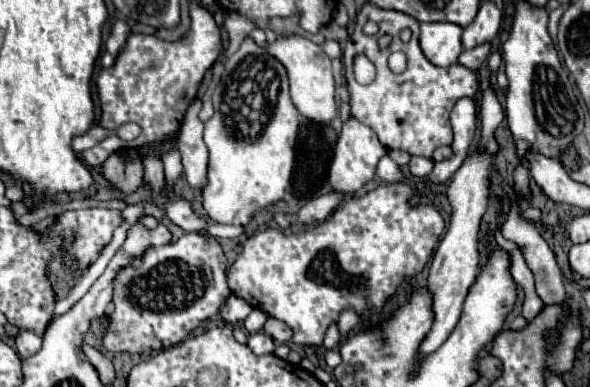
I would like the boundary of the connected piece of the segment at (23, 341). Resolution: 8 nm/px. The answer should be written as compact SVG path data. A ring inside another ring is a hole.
M20 329L18 337L16 337L16 347L18 347L18 357L20 357L20 359L28 359L28 357L32 357L34 353L40 351L40 347L42 347L42 337L32 335L32 331Z

